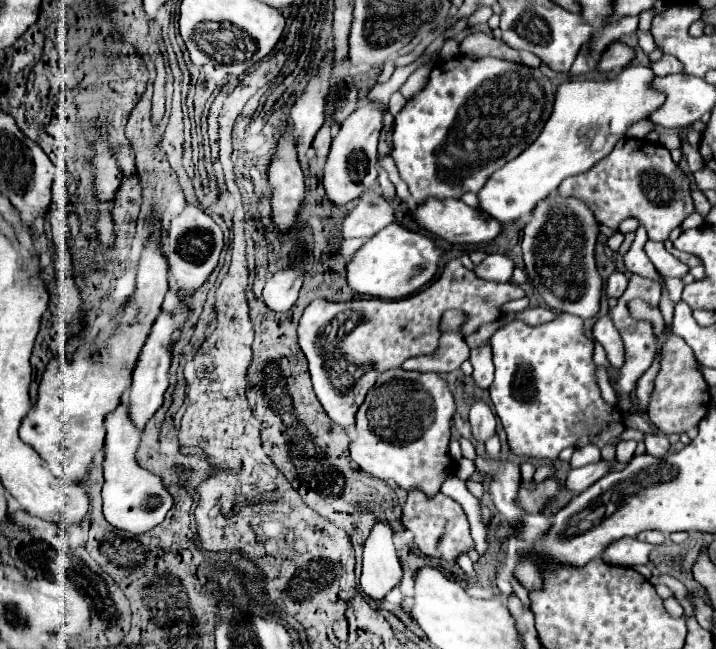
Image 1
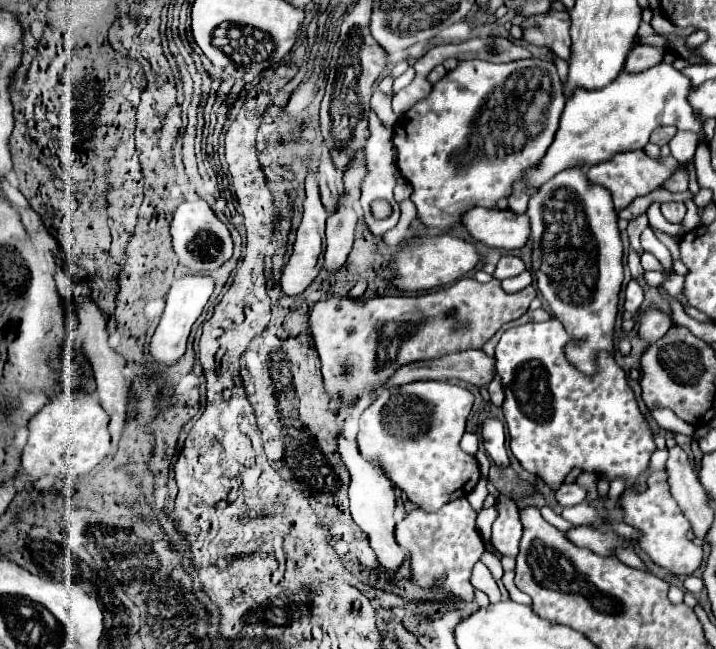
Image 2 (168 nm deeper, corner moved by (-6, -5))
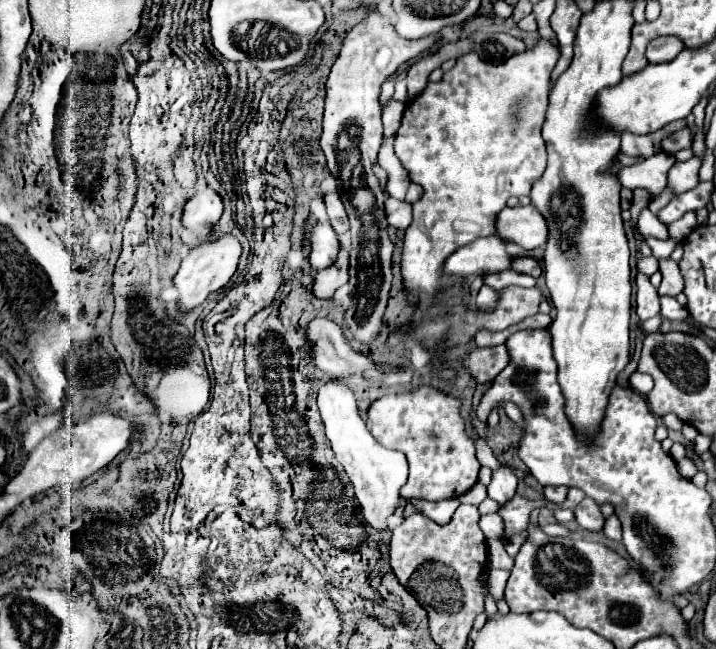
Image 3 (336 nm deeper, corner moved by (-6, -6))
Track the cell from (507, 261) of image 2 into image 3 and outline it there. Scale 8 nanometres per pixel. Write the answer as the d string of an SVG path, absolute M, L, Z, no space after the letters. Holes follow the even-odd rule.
M528 256L514 258L514 262L512 262L512 270L522 272L522 274L530 274L530 276L534 276L534 278L538 278L538 276L542 274L540 264L538 264L534 258L528 258Z

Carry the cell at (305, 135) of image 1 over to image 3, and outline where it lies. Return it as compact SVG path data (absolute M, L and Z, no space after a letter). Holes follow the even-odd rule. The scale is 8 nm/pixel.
M316 222L308 234L310 240L310 266L312 268L328 268L330 262L338 256L338 236L328 222Z

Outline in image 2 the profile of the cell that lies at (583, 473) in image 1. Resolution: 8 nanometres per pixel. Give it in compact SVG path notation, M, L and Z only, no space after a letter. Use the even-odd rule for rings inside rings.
M564 483L564 485L558 489L558 493L556 493L556 499L558 499L558 503L560 503L562 507L578 505L578 503L584 501L584 497L586 497L586 491L584 491L580 485L576 485L576 483L572 483L572 485L566 485L566 483Z

